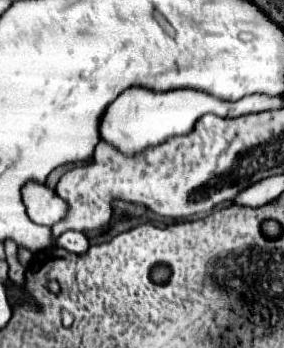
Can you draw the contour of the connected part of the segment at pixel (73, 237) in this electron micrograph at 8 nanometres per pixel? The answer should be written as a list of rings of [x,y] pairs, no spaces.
[[[68,230],[60,239],[56,239],[56,245],[64,247],[72,253],[86,253],[86,249],[90,247],[90,242],[83,232]]]

